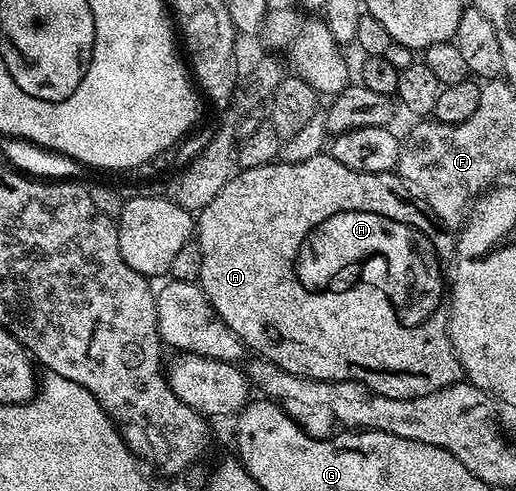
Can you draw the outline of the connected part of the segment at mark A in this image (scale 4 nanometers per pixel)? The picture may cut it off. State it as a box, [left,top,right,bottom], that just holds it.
[196,152,464,398]

